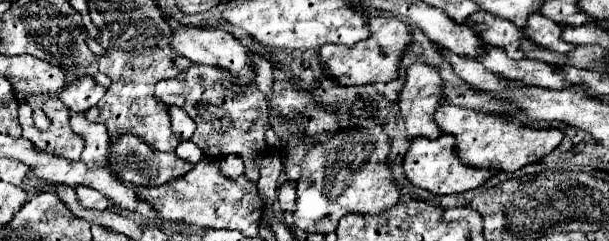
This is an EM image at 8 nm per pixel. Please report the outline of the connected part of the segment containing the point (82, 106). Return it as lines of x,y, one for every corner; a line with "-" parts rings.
82,75
78,79
74,79
72,83
68,83
62,91
60,91
60,99
74,111
74,113
84,113
90,107
94,107
102,95
106,93
106,89
102,85
98,85
92,77

